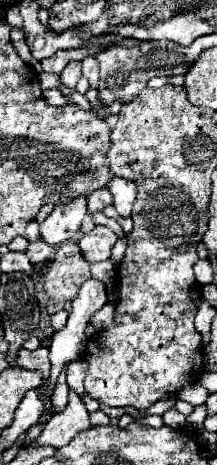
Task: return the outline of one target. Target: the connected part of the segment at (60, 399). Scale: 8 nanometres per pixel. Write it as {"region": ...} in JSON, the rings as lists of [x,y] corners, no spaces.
{"region":[[[66,371],[60,374],[52,396],[53,409],[55,413],[61,412],[68,403],[69,387],[67,385],[66,376]]]}

